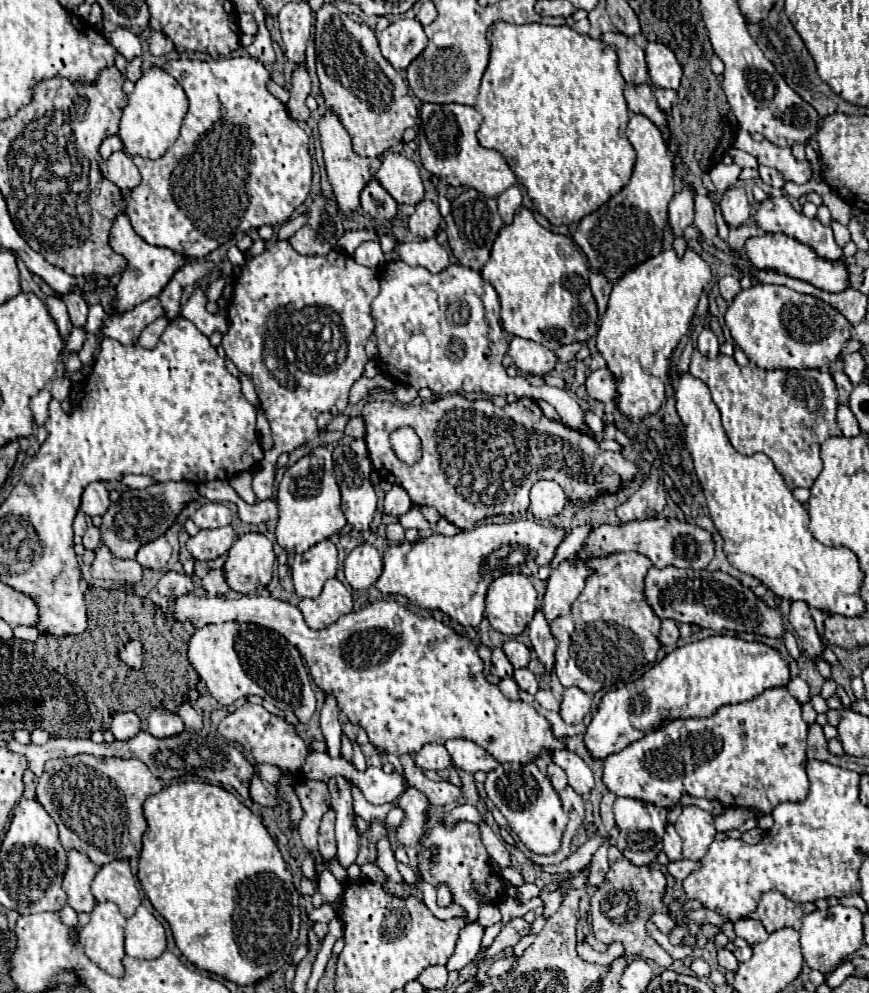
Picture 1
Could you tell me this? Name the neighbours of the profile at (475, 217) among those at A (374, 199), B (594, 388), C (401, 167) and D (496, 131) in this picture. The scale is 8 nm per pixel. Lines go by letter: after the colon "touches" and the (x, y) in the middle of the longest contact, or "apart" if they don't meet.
A: apart
B: apart
C: apart
D: apart

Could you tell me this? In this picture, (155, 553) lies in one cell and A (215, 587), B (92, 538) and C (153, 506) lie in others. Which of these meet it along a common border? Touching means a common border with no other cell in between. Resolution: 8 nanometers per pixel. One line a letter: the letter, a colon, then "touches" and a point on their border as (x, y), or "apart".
A: apart
B: apart
C: touches (146, 542)

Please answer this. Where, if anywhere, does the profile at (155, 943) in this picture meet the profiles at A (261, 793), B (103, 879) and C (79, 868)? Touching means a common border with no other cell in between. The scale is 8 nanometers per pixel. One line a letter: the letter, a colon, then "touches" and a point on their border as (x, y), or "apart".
A: apart
B: touches (134, 912)
C: apart

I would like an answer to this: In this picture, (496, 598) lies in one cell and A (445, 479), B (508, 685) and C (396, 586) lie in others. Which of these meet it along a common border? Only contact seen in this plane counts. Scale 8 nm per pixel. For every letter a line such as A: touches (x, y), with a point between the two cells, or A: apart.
A: apart
B: apart
C: touches (494, 579)

